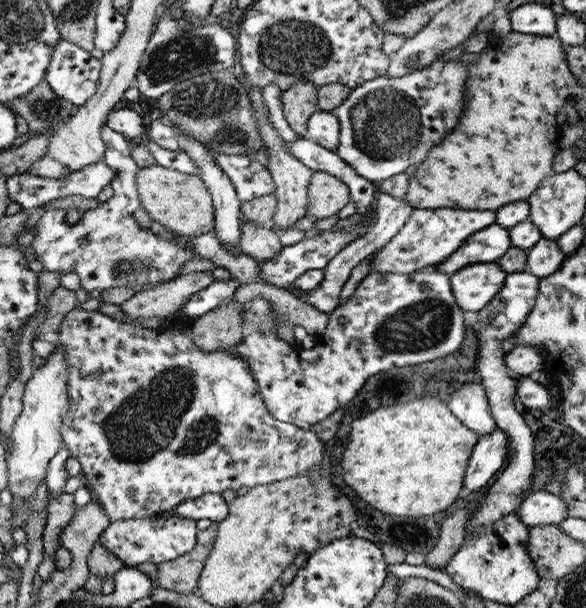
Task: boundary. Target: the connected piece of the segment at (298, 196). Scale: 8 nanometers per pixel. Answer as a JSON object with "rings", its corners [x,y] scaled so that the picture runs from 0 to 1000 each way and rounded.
{"rings":[[[425,137],[425,148],[422,148],[422,156],[428,163],[428,176],[435,179],[435,188],[439,189],[439,209],[442,209],[442,217],[454,243],[457,243],[457,263],[452,266],[454,275],[462,285],[466,293],[466,303],[469,303],[469,319],[474,329],[471,339],[471,350],[464,357],[464,372],[480,375],[497,375],[502,372],[503,365],[512,363],[522,355],[522,339],[526,334],[526,306],[536,281],[532,281],[526,273],[520,273],[517,266],[510,265],[507,258],[500,253],[491,252],[491,243],[488,242],[488,230],[480,227],[480,222],[459,204],[459,181],[449,168],[449,151],[445,145],[432,141]]]}

